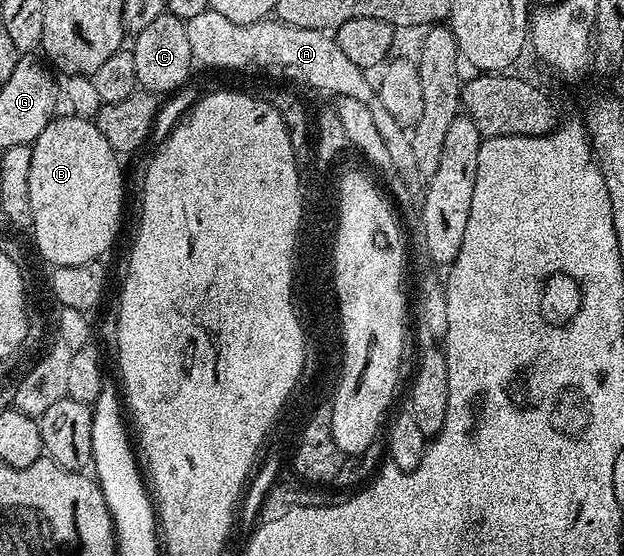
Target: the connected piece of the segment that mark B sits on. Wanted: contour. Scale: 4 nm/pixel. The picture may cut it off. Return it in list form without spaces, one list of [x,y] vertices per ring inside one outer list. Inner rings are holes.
[[[75,116],[67,117],[54,117],[31,144],[31,241],[36,246],[39,257],[52,268],[103,259],[103,254],[116,242],[116,233],[120,230],[120,213],[124,210],[124,174],[120,171],[121,159],[116,150],[110,148],[106,136],[102,136],[95,121]]]

